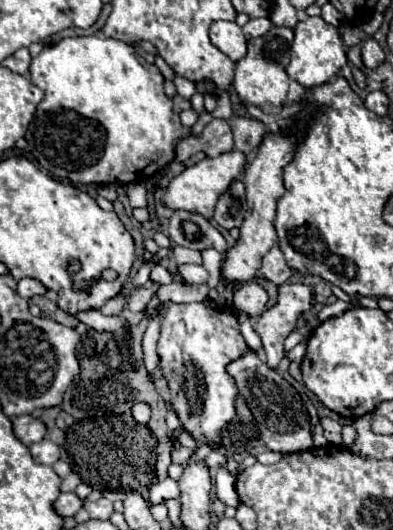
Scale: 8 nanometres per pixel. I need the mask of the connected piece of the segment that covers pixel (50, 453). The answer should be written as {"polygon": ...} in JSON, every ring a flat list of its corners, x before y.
{"polygon":[[43,439,43,441,39,441,39,443,33,443,29,449,31,449,33,459,35,459,37,463,43,463,43,465,53,465,53,463,59,459,59,455,61,455,59,445,55,445,55,443,49,441,49,439]]}

